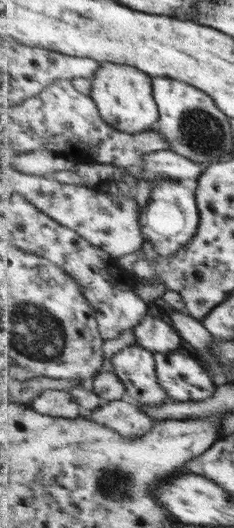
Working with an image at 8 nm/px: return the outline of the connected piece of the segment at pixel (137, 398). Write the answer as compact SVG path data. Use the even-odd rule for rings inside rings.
M138 344L124 347L112 357L113 371L125 384L133 402L160 408L170 402L157 377L155 353Z

